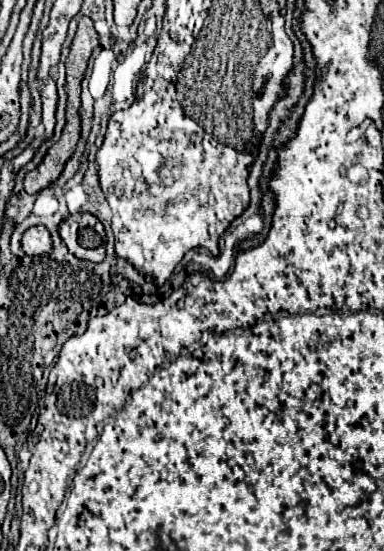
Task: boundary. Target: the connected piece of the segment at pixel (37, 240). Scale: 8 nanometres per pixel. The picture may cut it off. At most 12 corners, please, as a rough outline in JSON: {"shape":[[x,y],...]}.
{"shape":[[43,225],[23,233],[25,255],[49,253],[51,235]]}

